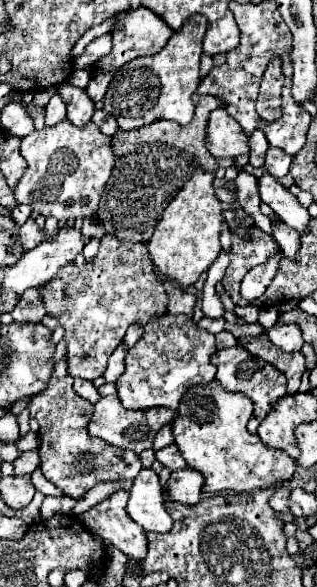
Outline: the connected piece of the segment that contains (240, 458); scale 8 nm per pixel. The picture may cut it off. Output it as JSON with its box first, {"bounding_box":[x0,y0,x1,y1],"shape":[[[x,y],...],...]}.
{"bounding_box":[172,381,296,493],"shape":[[[212,381],[210,385],[196,385],[190,389],[178,407],[178,417],[172,421],[174,425],[174,439],[182,453],[182,457],[188,461],[188,467],[194,467],[204,475],[204,493],[220,493],[220,491],[234,491],[234,493],[248,493],[256,489],[270,487],[274,483],[290,481],[296,463],[294,459],[286,457],[286,453],[278,449],[270,449],[262,445],[258,435],[250,435],[246,429],[248,419],[252,417],[252,401],[244,393],[230,393],[218,385],[218,381]]]}

